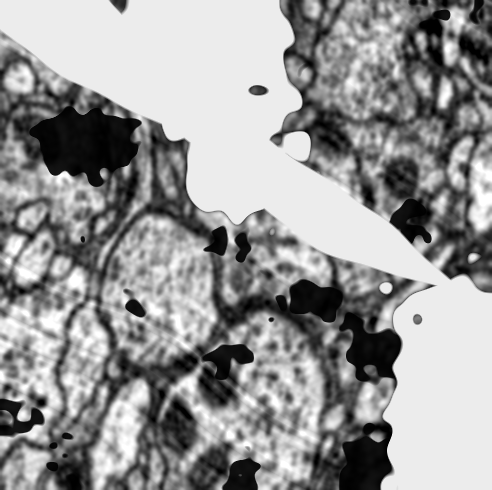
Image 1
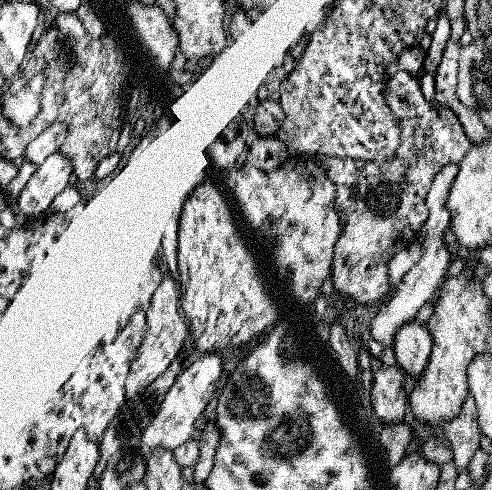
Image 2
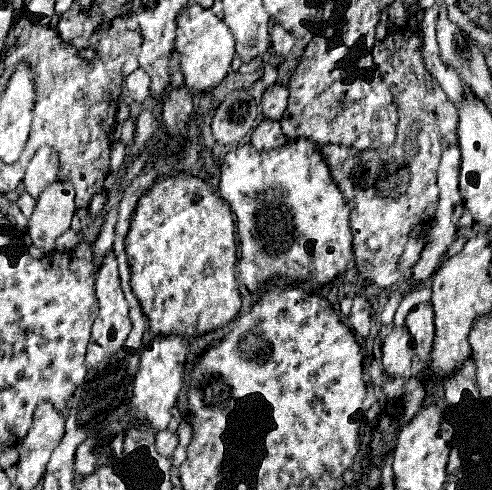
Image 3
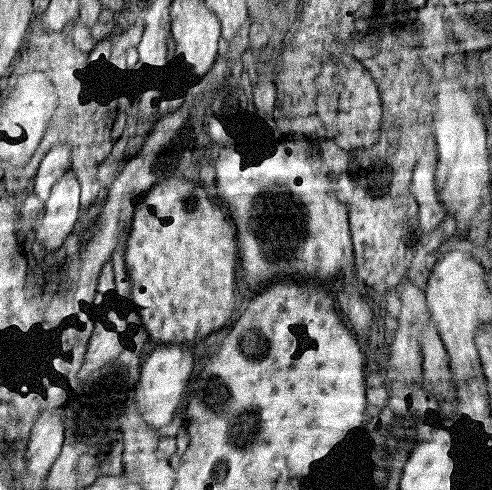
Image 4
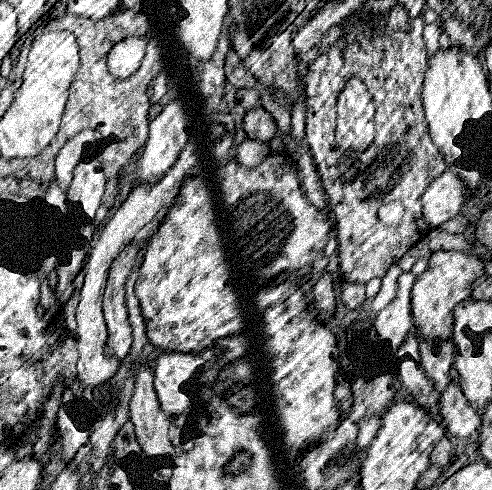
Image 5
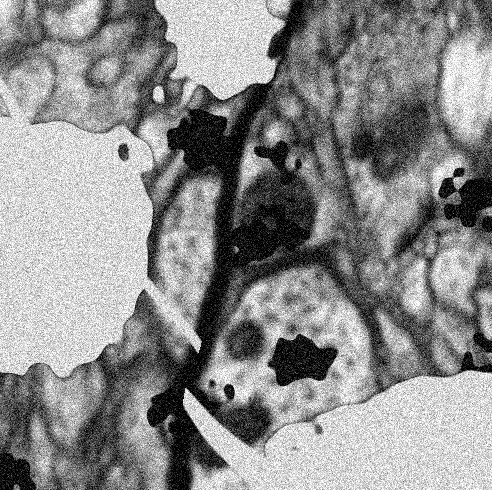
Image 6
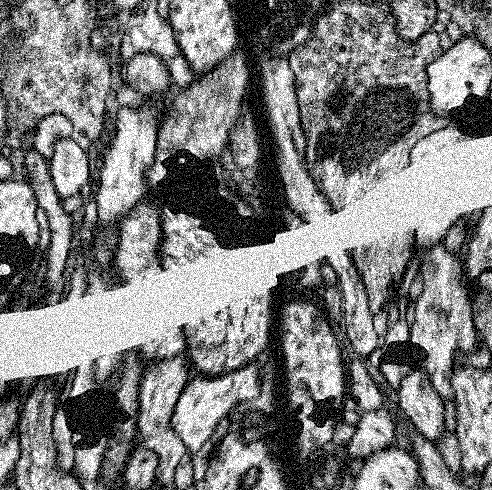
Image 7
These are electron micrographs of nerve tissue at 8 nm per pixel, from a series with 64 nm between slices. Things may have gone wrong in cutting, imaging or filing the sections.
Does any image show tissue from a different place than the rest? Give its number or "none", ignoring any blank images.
none

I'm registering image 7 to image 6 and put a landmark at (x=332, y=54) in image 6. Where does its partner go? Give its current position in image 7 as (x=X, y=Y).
(x=285, y=29)

